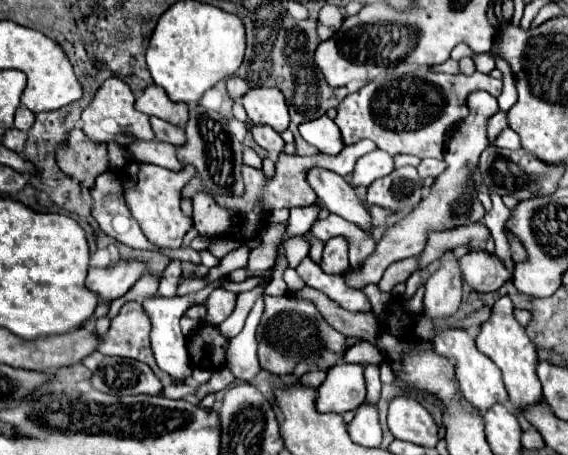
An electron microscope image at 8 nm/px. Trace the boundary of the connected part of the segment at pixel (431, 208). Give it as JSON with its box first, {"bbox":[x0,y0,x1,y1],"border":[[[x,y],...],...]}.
{"bbox":[347,90,499,288],"border":[[[477,90],[477,92],[471,92],[467,96],[467,108],[469,108],[467,120],[463,124],[459,124],[457,130],[453,132],[453,136],[449,138],[449,146],[447,146],[447,152],[445,152],[447,168],[435,178],[435,184],[431,186],[429,196],[425,196],[419,202],[419,206],[415,210],[411,210],[405,218],[401,218],[395,226],[391,226],[383,232],[375,252],[363,262],[363,268],[357,268],[357,270],[351,272],[351,276],[347,276],[349,286],[361,288],[363,284],[371,284],[371,282],[377,284],[381,280],[385,268],[391,262],[421,254],[425,244],[427,244],[429,232],[439,232],[439,230],[457,228],[457,226],[469,226],[469,224],[483,220],[485,208],[477,198],[473,174],[477,170],[477,162],[479,162],[481,152],[489,146],[487,132],[485,132],[487,116],[493,116],[499,110],[499,106],[497,106],[495,96],[491,96],[489,92]]]}

